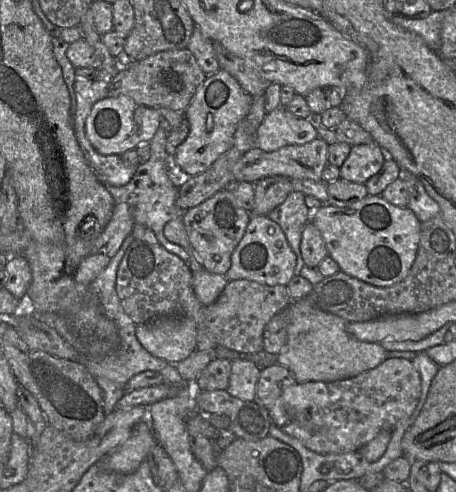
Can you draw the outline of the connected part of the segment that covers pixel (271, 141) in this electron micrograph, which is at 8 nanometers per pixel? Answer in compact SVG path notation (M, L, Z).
M280 106L265 115L256 132L256 147L273 152L289 145L303 145L318 138L311 118L300 118Z

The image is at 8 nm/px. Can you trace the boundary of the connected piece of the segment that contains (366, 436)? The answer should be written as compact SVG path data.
M387 358L377 367L355 377L333 382L296 382L283 391L271 407L266 407L274 424L318 454L341 454L358 451L382 430L394 430L398 422L412 415L421 396L421 377L413 364L404 358Z

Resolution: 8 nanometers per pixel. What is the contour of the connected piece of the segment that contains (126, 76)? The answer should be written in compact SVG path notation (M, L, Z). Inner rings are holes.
M188 48L162 51L144 59L133 61L129 66L120 66L109 85L109 95L124 95L130 97L139 105L157 109L165 107L184 113L197 88L206 77ZM173 79L180 79L182 82L181 90L174 91L169 87L169 81Z

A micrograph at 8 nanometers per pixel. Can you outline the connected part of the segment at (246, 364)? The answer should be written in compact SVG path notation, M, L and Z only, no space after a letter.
M240 358L231 360L230 365L231 372L226 391L240 400L255 401L261 369L251 360Z

